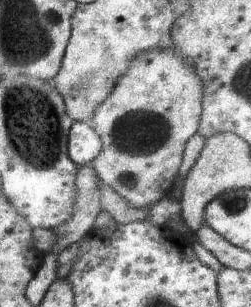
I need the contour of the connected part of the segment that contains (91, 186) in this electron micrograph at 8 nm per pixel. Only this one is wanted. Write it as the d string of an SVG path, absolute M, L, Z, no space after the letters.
M91 164L79 167L76 182L78 200L72 218L67 223L51 229L58 234L58 238L53 240L56 244L51 250L57 254L71 243L87 236L94 228L97 215L102 211L100 179Z

